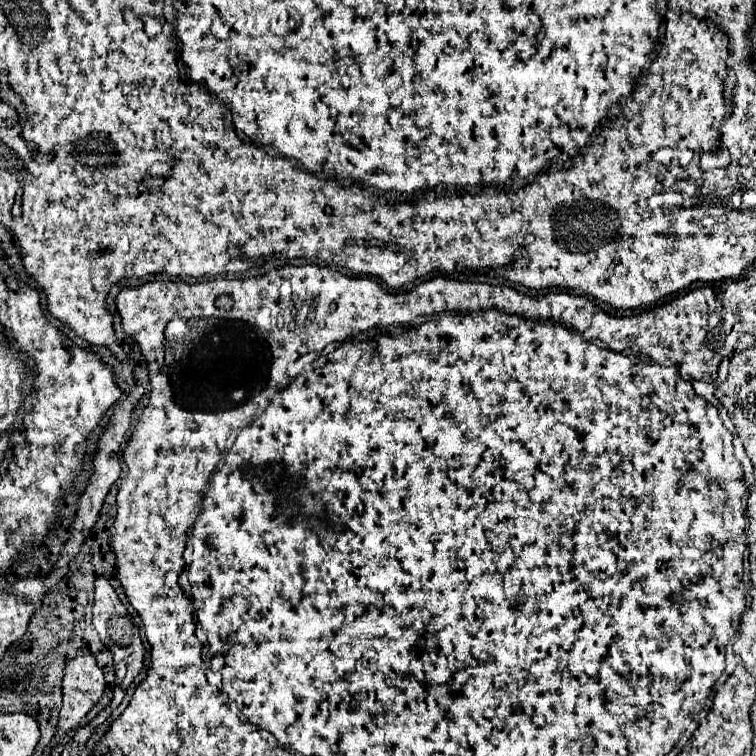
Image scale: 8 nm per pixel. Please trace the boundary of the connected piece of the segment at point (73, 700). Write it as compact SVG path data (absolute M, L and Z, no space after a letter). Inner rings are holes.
M81 655L75 657L67 663L65 667L65 677L63 677L63 705L59 711L59 723L57 729L63 729L63 735L73 729L85 715L87 711L101 699L105 691L105 679L103 679L103 671L97 667L95 657L93 655Z

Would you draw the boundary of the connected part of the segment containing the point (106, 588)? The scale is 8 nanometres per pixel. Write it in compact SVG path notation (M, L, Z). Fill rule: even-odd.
M99 575L95 579L95 603L93 603L93 627L97 629L101 641L111 649L113 653L113 664L115 668L115 697L111 699L111 705L117 705L125 693L125 689L133 683L133 679L139 675L139 671L143 669L143 661L145 661L145 647L143 647L143 641L141 641L141 635L139 635L139 627L135 627L131 623L131 619L127 617L125 605L121 603L119 595L115 593L113 585L109 583L109 579L105 575Z

